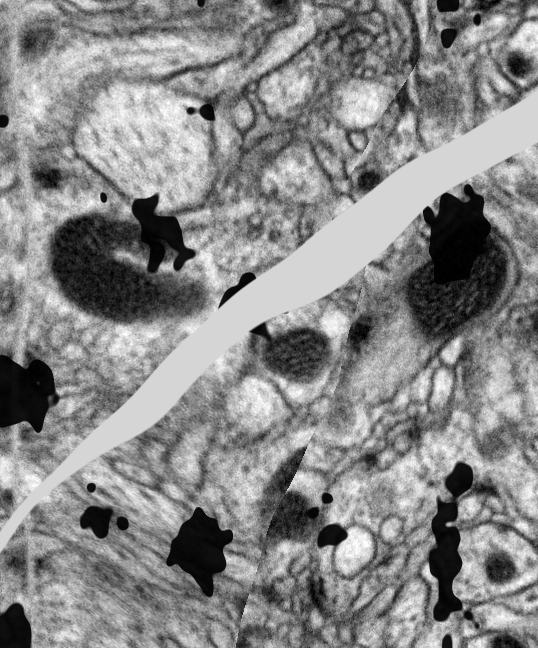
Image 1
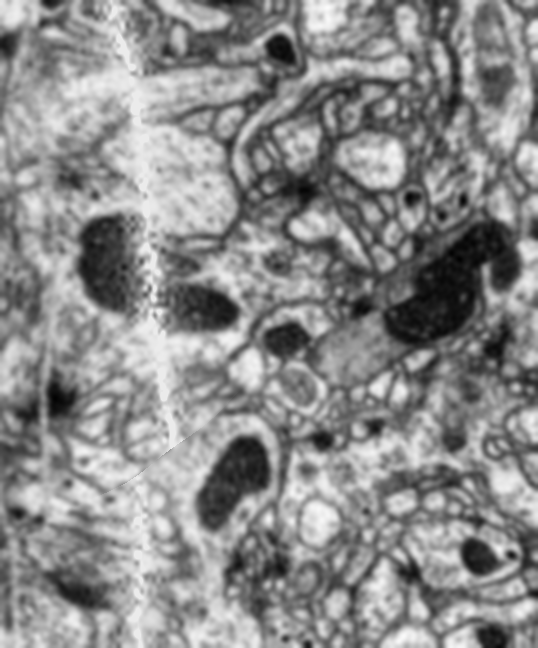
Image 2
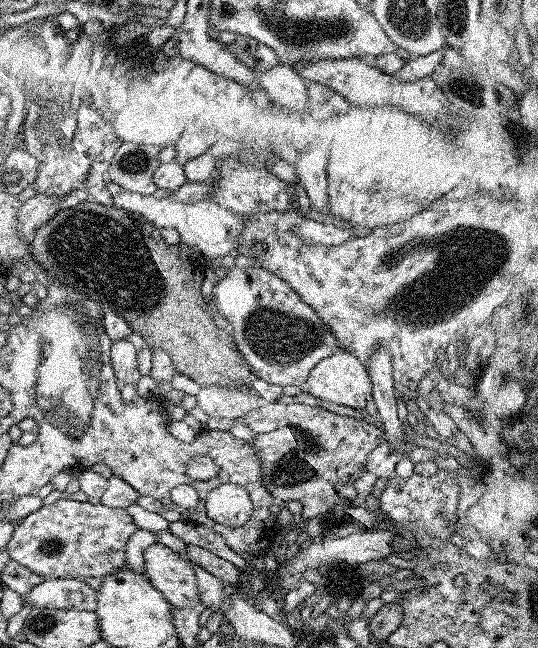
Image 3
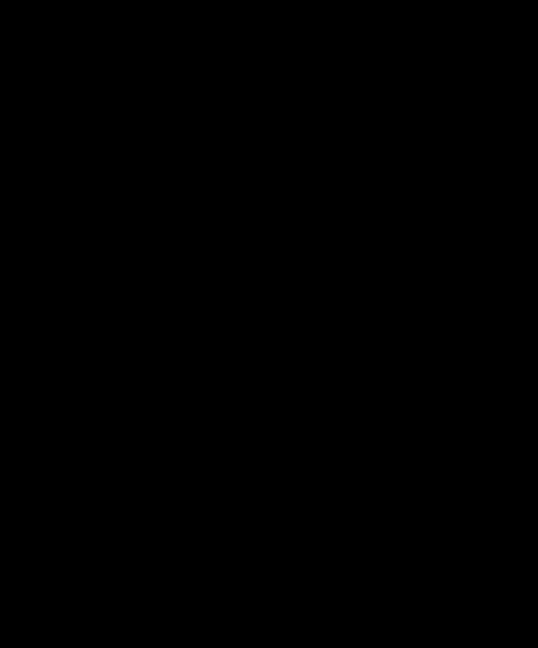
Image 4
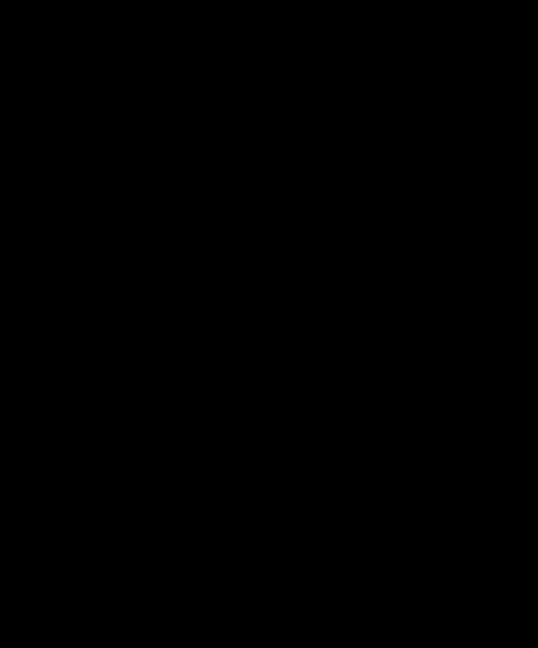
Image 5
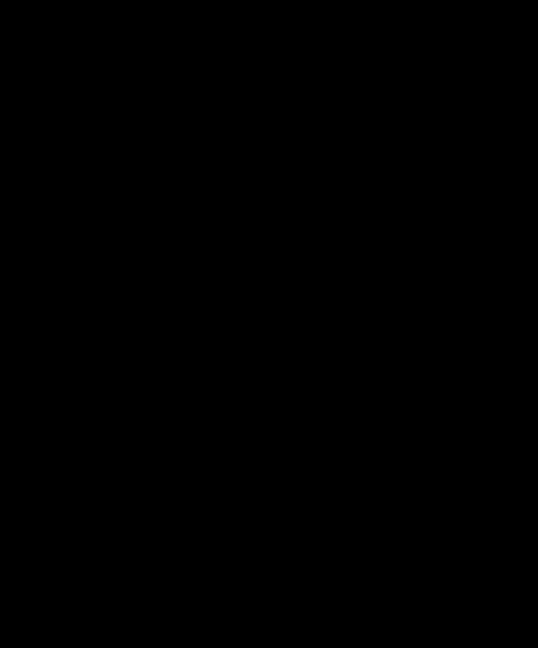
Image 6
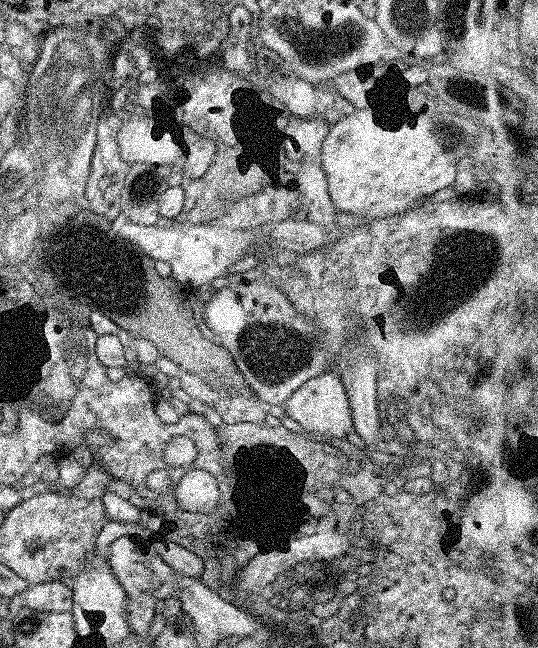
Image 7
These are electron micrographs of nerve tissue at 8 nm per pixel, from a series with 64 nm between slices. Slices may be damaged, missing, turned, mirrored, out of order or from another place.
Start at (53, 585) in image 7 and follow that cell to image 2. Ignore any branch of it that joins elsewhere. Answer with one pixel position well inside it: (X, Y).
(516, 614)

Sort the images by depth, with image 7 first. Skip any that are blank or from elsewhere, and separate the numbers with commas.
7, 3, 1, 2

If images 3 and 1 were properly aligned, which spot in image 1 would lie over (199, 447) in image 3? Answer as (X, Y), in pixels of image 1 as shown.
(375, 475)

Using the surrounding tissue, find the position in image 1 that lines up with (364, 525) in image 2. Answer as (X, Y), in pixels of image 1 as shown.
(397, 544)

